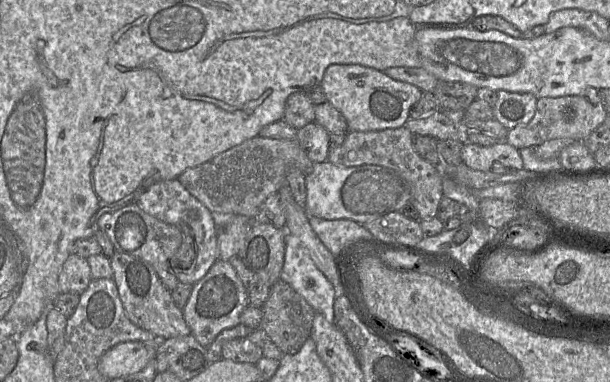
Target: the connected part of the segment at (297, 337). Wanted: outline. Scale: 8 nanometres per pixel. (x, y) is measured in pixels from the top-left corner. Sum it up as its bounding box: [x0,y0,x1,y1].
[261,279,314,355]

